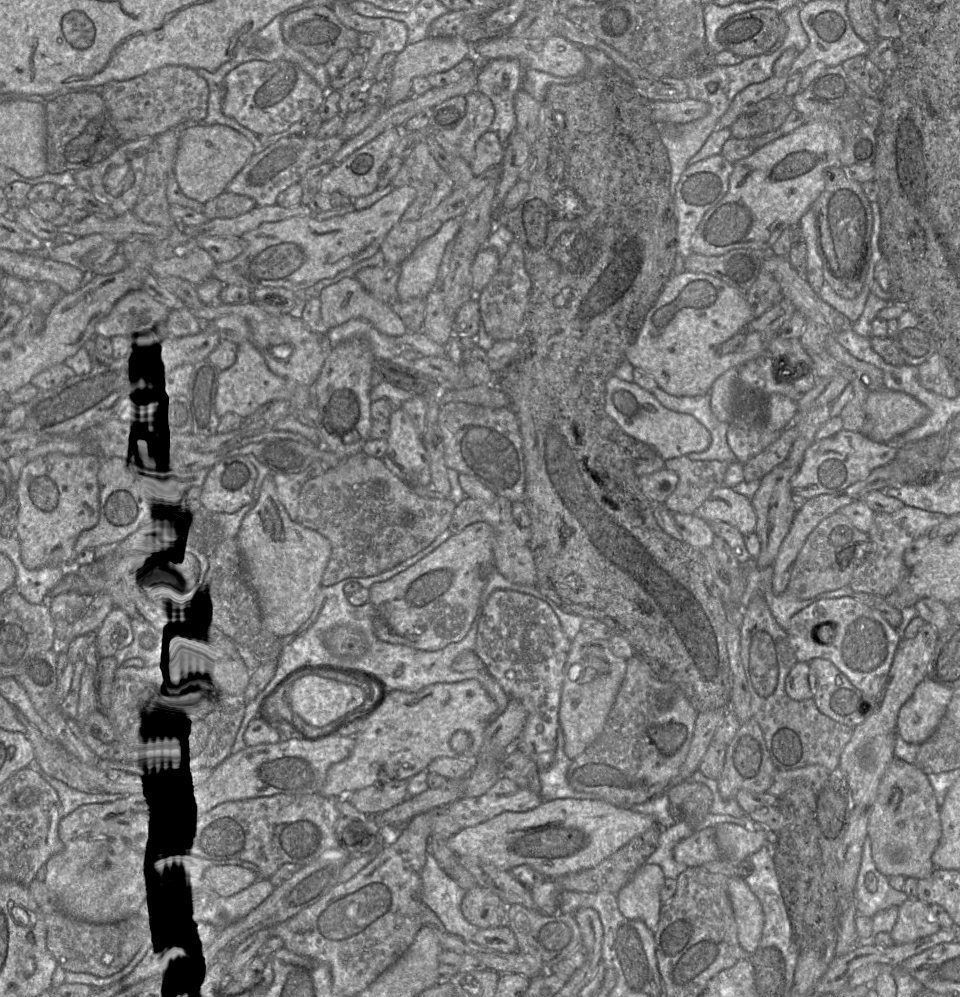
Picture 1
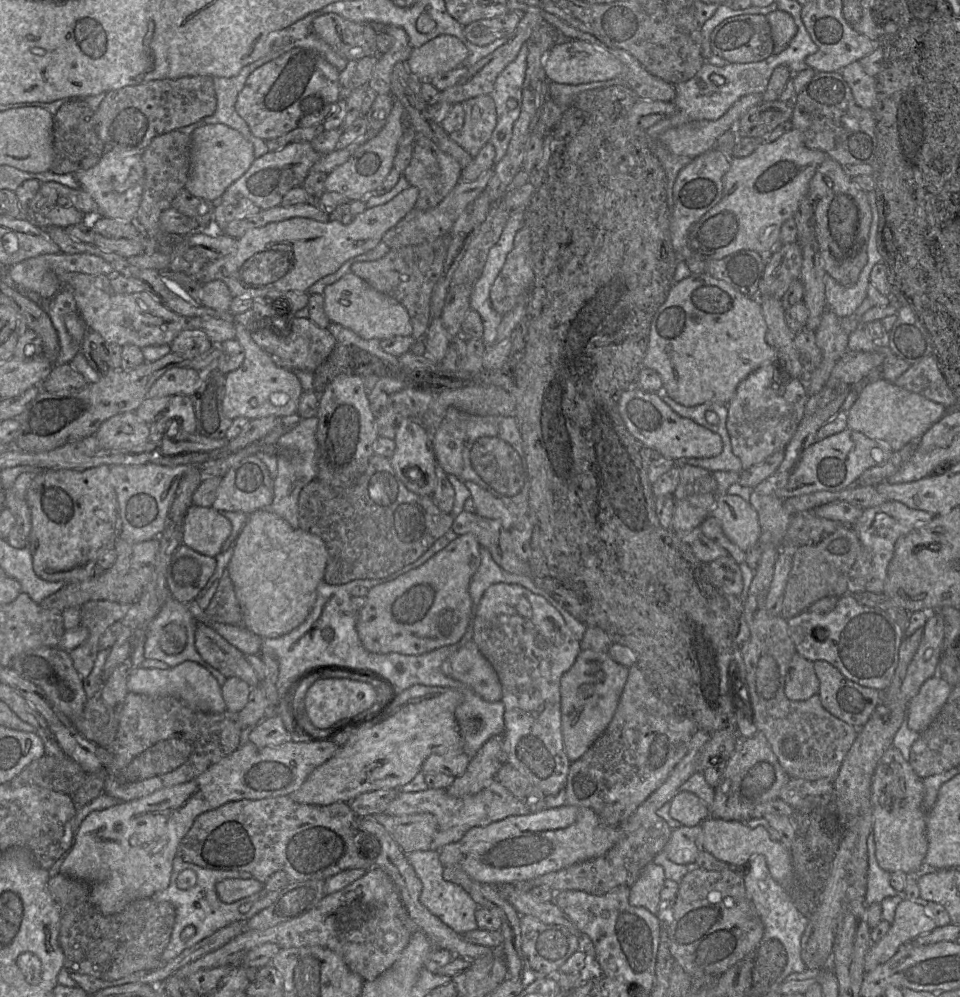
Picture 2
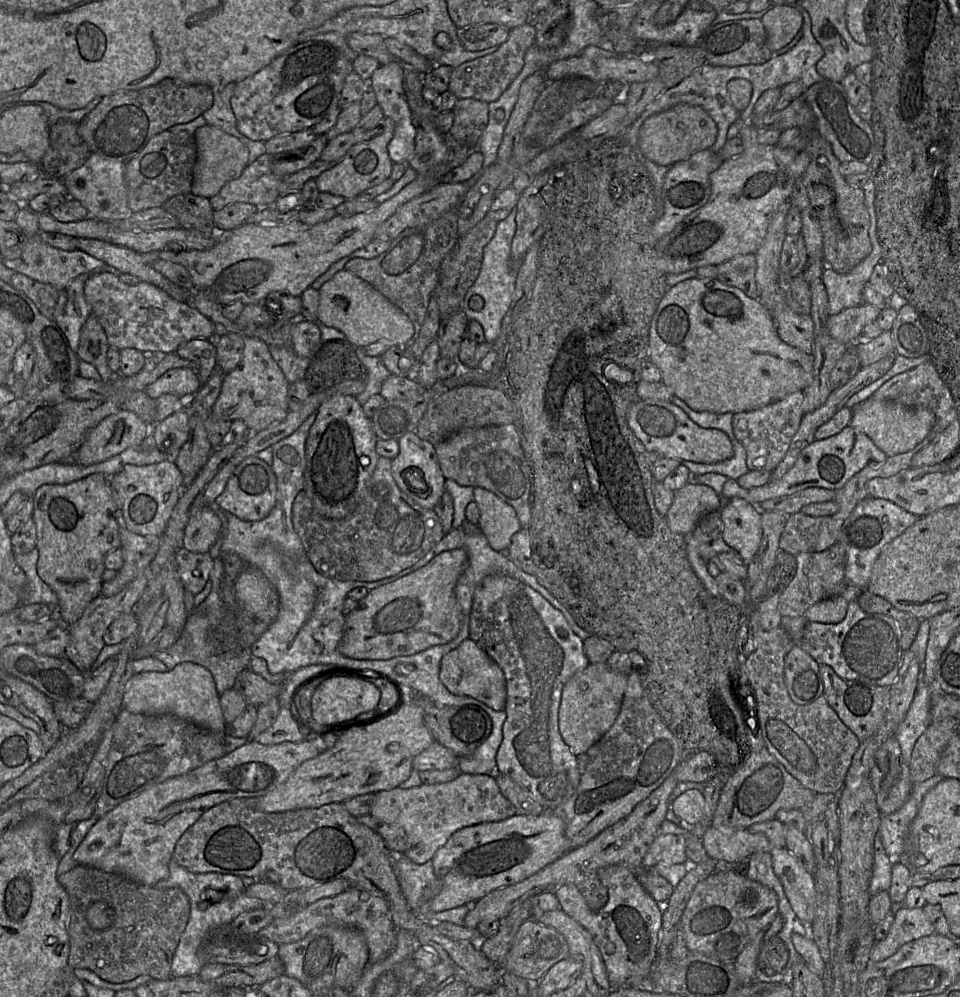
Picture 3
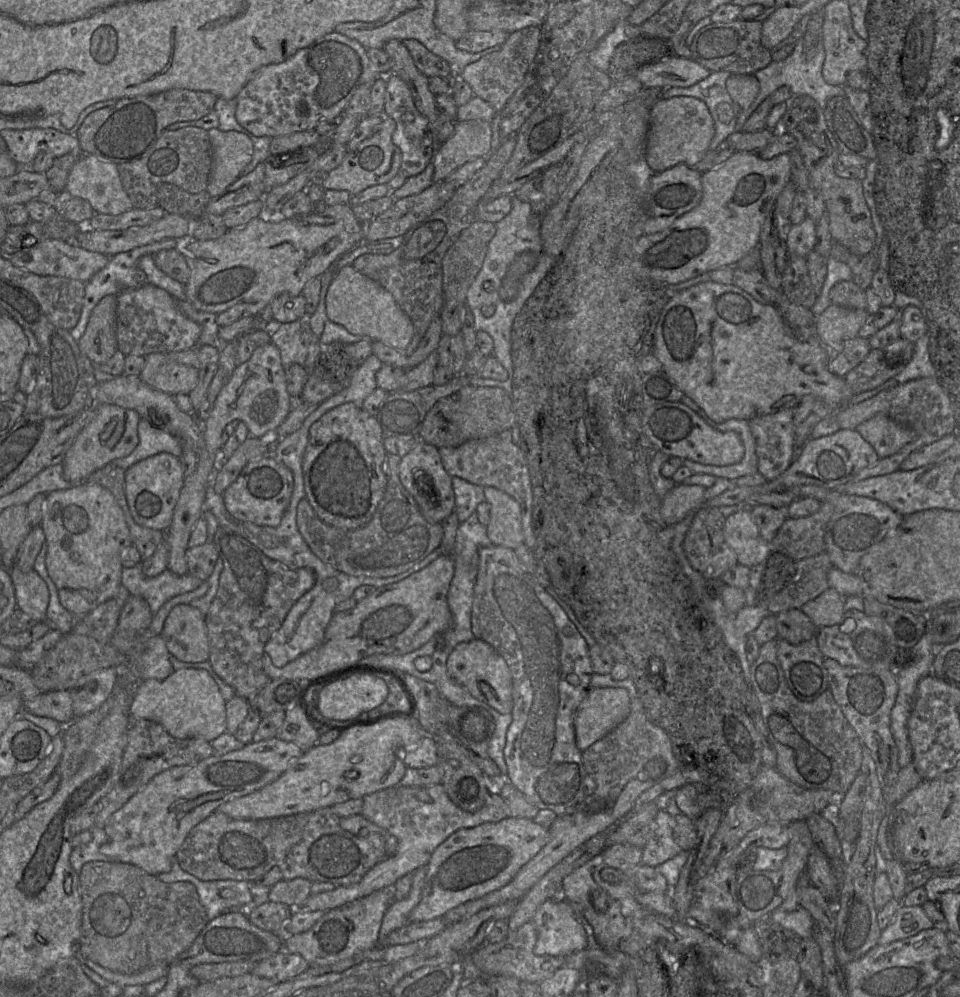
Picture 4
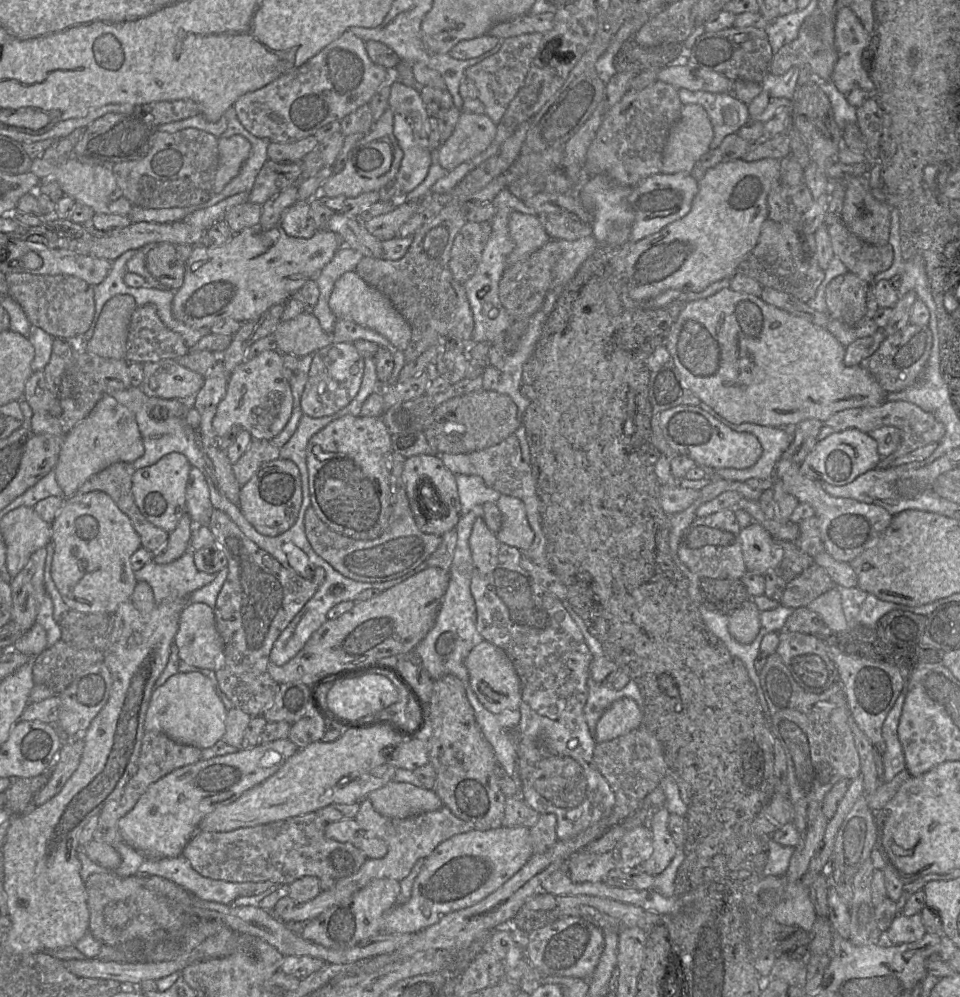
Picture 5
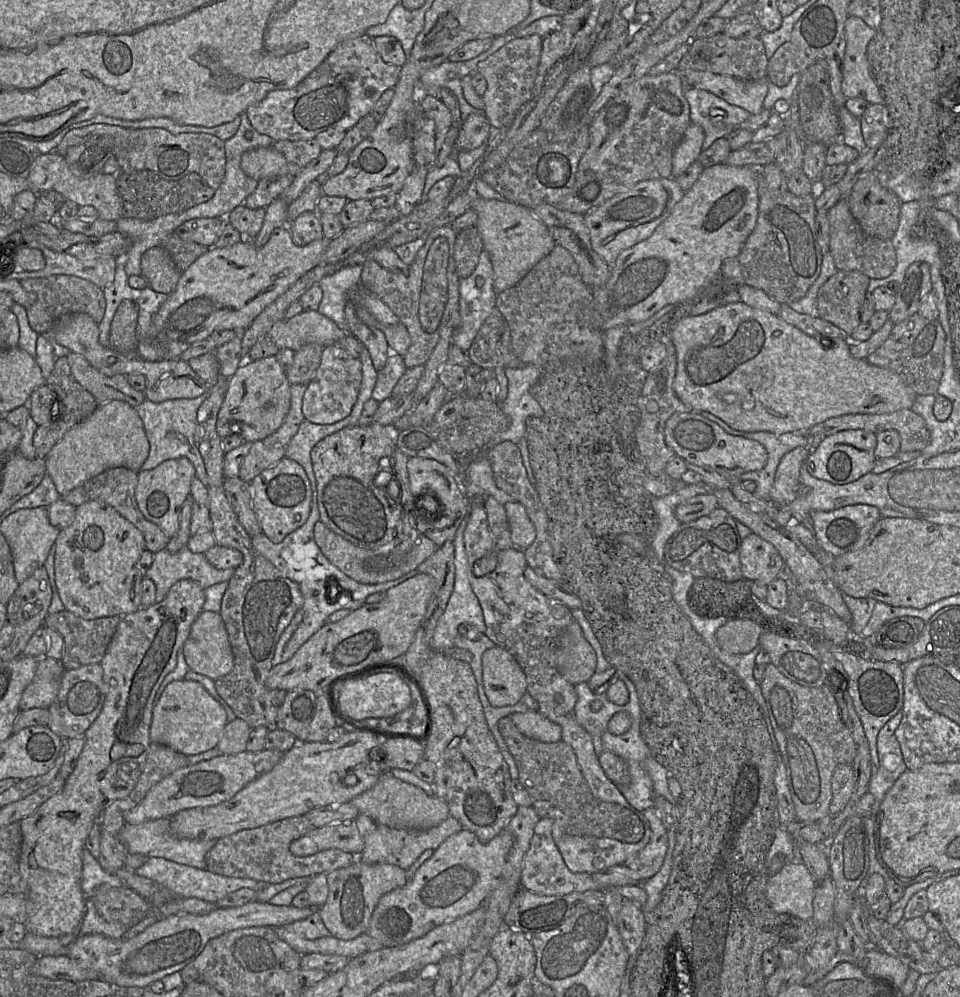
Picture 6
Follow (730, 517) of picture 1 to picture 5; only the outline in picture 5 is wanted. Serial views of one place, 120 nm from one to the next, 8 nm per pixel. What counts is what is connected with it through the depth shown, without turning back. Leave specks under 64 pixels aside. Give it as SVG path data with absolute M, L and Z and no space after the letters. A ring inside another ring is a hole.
M752 521L741 528L739 536L747 571L764 575L777 570L783 560L783 550L761 524Z

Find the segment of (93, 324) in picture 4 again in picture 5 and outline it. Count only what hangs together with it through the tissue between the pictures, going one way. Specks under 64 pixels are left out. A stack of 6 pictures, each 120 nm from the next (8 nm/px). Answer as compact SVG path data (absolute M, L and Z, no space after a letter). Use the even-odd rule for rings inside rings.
M129 294L116 295L108 300L93 336L84 343L84 349L104 358L126 359L129 325L136 307L134 297Z

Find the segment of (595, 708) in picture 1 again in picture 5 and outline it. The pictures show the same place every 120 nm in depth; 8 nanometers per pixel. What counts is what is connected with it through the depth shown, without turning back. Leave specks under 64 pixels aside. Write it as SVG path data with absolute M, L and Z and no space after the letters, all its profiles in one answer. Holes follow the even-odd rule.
M629 697L612 702L599 718L594 739L596 743L607 741L639 727L642 710Z

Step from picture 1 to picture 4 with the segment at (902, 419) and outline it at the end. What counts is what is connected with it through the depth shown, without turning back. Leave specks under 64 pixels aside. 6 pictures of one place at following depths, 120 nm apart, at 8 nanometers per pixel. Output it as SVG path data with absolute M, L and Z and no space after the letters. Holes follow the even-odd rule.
M883 414L866 420L855 430L872 445L879 458L886 458L897 453L916 437L913 430Z

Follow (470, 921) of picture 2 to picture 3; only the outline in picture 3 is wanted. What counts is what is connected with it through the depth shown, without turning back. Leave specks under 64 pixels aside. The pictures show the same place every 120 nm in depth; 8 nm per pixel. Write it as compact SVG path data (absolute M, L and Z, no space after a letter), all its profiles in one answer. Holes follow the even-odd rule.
M404 853L394 855L394 872L408 906L423 920L430 924L451 922L463 926L464 918L474 903L442 912L433 912L428 907L430 900L423 901L424 889L427 886L431 887L431 898L440 890L440 882L434 873L432 860L416 864Z

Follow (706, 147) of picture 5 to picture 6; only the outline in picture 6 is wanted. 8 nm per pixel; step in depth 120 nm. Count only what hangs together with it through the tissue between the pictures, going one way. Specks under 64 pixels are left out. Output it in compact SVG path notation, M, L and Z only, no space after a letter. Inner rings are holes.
M691 123L672 156L672 177L677 177L693 164L703 150L704 130Z

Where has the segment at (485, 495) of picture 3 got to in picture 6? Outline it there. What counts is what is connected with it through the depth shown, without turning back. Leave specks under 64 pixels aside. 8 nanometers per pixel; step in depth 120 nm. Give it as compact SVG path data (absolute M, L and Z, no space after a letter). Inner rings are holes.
M518 501L504 504L514 547L527 549L536 538L536 528L526 508Z

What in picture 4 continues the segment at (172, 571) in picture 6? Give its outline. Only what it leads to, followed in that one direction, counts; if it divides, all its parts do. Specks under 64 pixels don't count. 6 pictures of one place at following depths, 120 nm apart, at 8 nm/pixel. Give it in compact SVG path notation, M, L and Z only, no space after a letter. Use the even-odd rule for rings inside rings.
M142 563L124 568L121 579L130 596L139 596L148 602L153 615L173 597L195 590L203 582L189 573L177 575L169 569L149 578L142 571Z

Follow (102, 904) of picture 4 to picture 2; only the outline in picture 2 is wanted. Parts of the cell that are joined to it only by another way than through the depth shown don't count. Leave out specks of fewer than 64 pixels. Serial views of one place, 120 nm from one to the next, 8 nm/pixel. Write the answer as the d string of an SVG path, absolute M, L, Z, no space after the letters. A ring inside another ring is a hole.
M57 874L49 879L48 889L60 911L58 942L64 953L64 967L70 973L113 981L164 964L162 954L169 944L176 916L171 903L141 898L120 913L104 915L91 903L89 886L83 881Z

